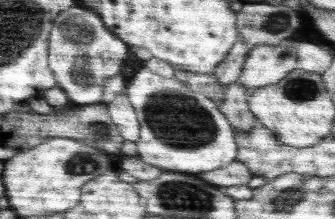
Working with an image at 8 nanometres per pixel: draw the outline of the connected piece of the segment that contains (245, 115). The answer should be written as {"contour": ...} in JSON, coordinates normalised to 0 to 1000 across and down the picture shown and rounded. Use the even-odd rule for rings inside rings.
{"contour":[[[690,374],[669,397],[669,457],[651,502],[678,539],[696,589],[743,598],[773,566],[740,475],[740,416],[725,384]]]}

